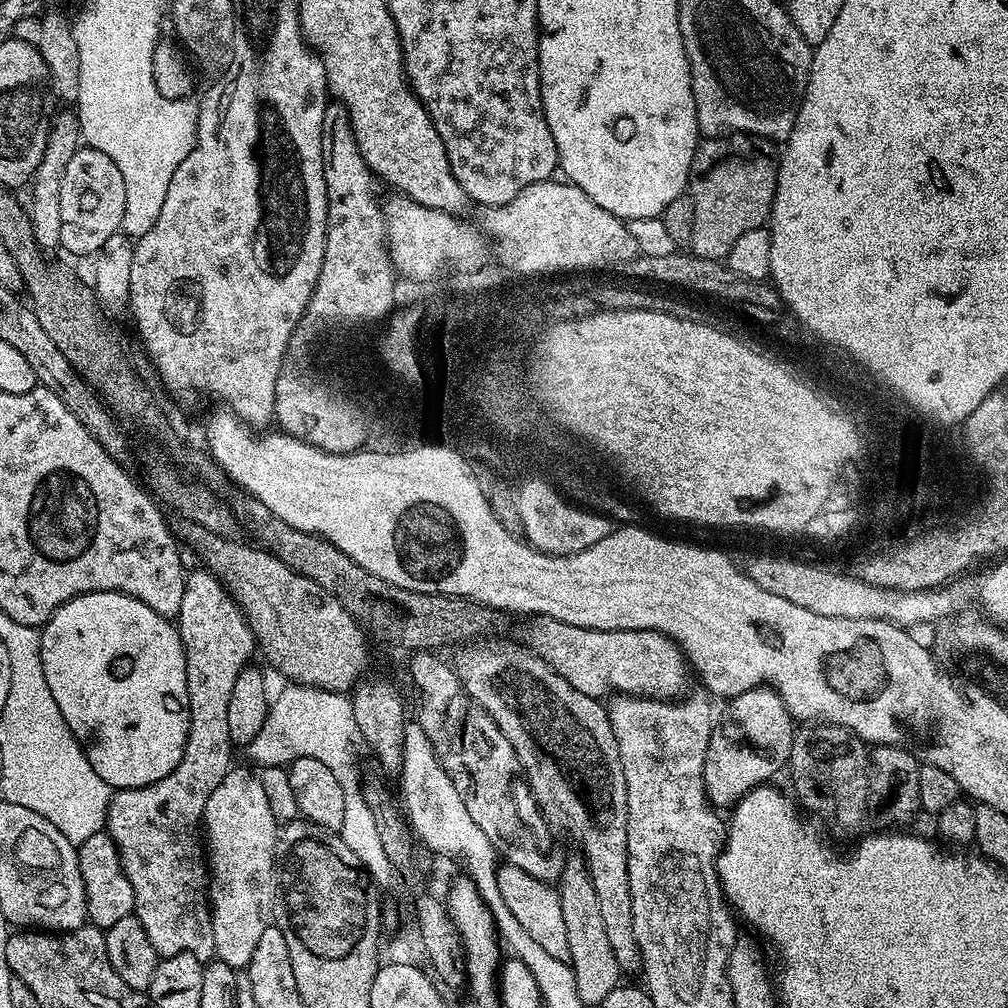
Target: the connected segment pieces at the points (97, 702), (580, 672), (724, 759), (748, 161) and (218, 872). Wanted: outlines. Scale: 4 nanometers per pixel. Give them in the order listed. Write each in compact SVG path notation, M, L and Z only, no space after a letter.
M87 592L66 601L42 626L40 653L42 654L42 671L46 673L44 681L50 685L50 694L54 694L54 702L58 702L58 710L62 710L70 730L76 735L77 742L84 747L90 766L98 770L98 778L102 778L102 782L109 784L113 790L141 788L166 778L166 774L176 769L188 741L187 722L192 717L192 711L190 710L190 694L184 687L186 654L182 646L180 630L169 617L150 610L150 606L121 592Z
M538 616L527 622L527 647L538 658L545 660L558 675L566 678L574 690L582 690L582 694L597 698L623 694L672 702L689 691L690 664L684 651L669 636L660 632L599 632L582 626L570 626L549 616Z
M751 688L731 697L727 704L724 717L721 720L719 717L718 723L713 727L708 753L704 759L704 793L708 796L708 803L720 810L731 809L746 793L767 785L771 781L768 779L779 768L783 769L787 765L794 735L793 718L775 688Z
M725 134L719 138L701 139L696 145L686 189L687 196L694 202L694 234L690 252L702 258L723 261L730 254L734 242L738 242L746 230L765 227L772 215L779 169L777 145L763 136Z
M233 766L228 769L226 778L214 786L214 794L210 794L210 802L206 802L204 811L203 835L206 837L206 859L210 873L210 907L212 909L212 929L214 930L215 959L226 962L226 966L237 970L247 969L250 958L254 958L254 949L258 947L263 932L273 923L276 907L276 842L278 839L278 821L270 814L270 805L266 803L266 790L262 790L262 782L255 771L247 772L244 768Z

